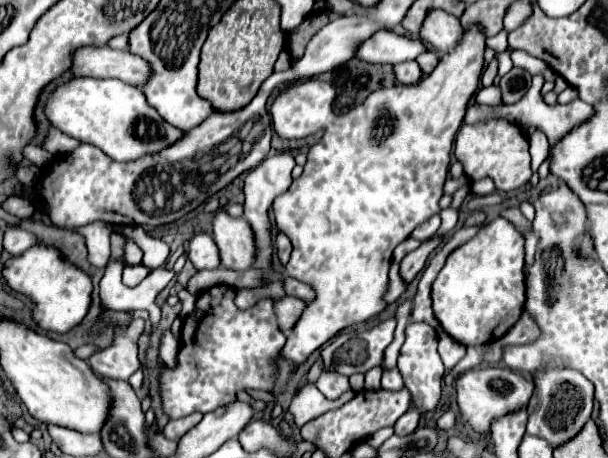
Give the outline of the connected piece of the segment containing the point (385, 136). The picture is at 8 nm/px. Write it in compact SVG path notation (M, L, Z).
M464 30L460 46L448 54L442 54L434 72L422 76L418 84L380 88L372 92L364 104L342 116L332 112L332 86L318 78L292 82L274 98L270 116L272 130L278 138L300 140L324 128L324 136L308 152L308 162L302 176L294 180L292 186L272 204L278 230L284 232L294 246L288 260L288 276L306 282L316 290L316 300L306 306L296 322L292 336L280 352L282 358L292 364L302 364L342 328L366 322L370 316L376 316L386 308L382 294L388 288L392 250L404 242L416 226L440 212L438 200L442 198L442 186L448 176L454 136L462 124L468 100L478 88L484 68L484 50L486 34L480 34L480 30Z

